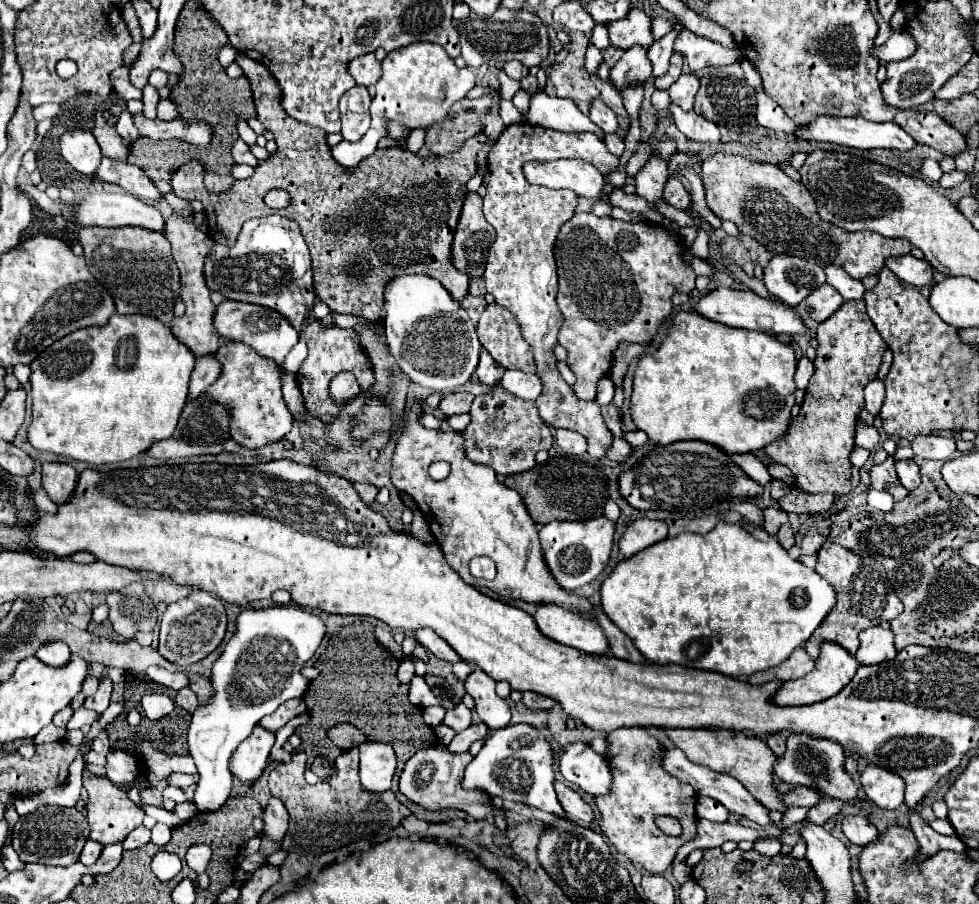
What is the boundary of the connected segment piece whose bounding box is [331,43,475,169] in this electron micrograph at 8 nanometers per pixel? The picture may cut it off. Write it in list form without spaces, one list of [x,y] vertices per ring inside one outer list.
[[[413,43],[391,51],[383,59],[383,77],[375,87],[377,93],[371,101],[371,127],[367,133],[359,141],[341,141],[331,149],[335,161],[349,169],[377,151],[379,139],[387,137],[387,121],[399,121],[409,131],[429,129],[441,123],[449,115],[451,107],[475,87],[475,75],[471,69],[457,69],[441,45]]]

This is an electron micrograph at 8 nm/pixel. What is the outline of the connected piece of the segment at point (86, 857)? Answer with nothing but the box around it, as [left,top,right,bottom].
[79,841,103,865]

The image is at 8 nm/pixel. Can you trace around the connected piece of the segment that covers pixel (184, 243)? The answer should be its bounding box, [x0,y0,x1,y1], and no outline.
[165,213,219,357]

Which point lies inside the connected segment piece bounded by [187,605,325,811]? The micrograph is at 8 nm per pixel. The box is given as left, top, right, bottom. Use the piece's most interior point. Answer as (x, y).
(260, 668)

